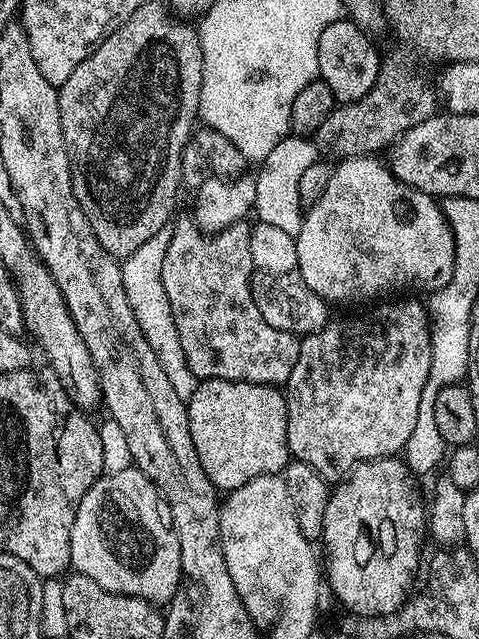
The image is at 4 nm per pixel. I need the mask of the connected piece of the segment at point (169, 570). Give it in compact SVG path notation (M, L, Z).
M136 468L117 470L113 474L106 473L104 476L98 478L96 484L81 497L81 503L75 516L75 524L71 528L71 556L69 557L69 564L76 573L95 580L95 584L99 584L99 588L103 588L112 594L135 596L154 604L168 604L172 602L178 588L181 587L179 540L177 538L177 531L173 529L172 525L167 521L166 515L163 513L163 499L155 483L149 479L148 474L144 474L143 471Z

